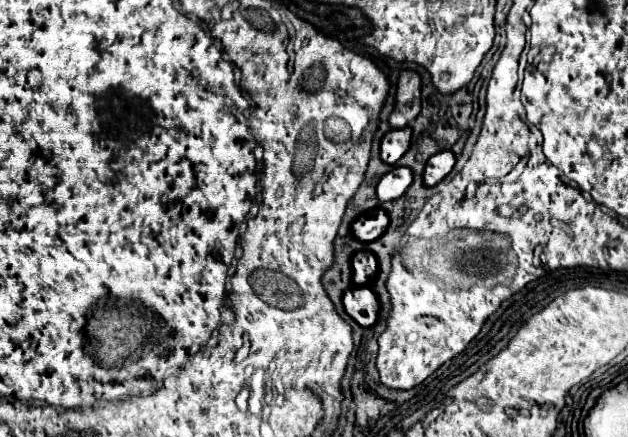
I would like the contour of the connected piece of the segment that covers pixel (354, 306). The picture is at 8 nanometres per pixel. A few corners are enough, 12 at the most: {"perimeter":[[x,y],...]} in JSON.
{"perimeter":[[368,286],[344,292],[346,314],[360,326],[374,326],[378,298]]}

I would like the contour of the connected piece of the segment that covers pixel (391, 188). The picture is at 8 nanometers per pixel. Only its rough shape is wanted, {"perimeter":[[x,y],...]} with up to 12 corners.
{"perimeter":[[392,168],[376,186],[380,202],[400,198],[412,184],[410,168]]}

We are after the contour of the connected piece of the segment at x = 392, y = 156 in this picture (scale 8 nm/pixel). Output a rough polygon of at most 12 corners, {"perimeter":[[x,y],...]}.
{"perimeter":[[410,128],[390,130],[380,158],[396,164],[410,146]]}

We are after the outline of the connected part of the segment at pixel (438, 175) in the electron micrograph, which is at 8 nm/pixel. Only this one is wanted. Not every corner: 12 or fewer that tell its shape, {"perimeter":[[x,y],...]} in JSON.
{"perimeter":[[450,150],[432,156],[424,168],[424,186],[436,186],[454,168]]}

